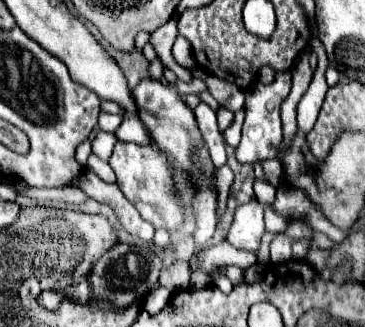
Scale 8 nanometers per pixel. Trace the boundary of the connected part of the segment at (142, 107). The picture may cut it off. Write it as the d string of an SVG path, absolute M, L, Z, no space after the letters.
M141 79L137 83L137 87L133 89L133 97L135 103L139 105L139 117L145 123L145 127L149 129L149 135L153 137L153 141L157 143L157 147L163 153L169 153L173 157L173 167L175 169L183 169L189 171L195 179L197 179L197 187L199 187L199 195L195 199L195 213L197 213L197 229L195 229L195 243L209 241L215 233L215 203L217 203L217 191L213 185L213 173L215 167L209 159L207 147L203 143L203 137L197 129L195 123L195 115L193 111L185 105L185 101L181 99L181 95L175 89L169 89L167 85L163 85L157 79Z

